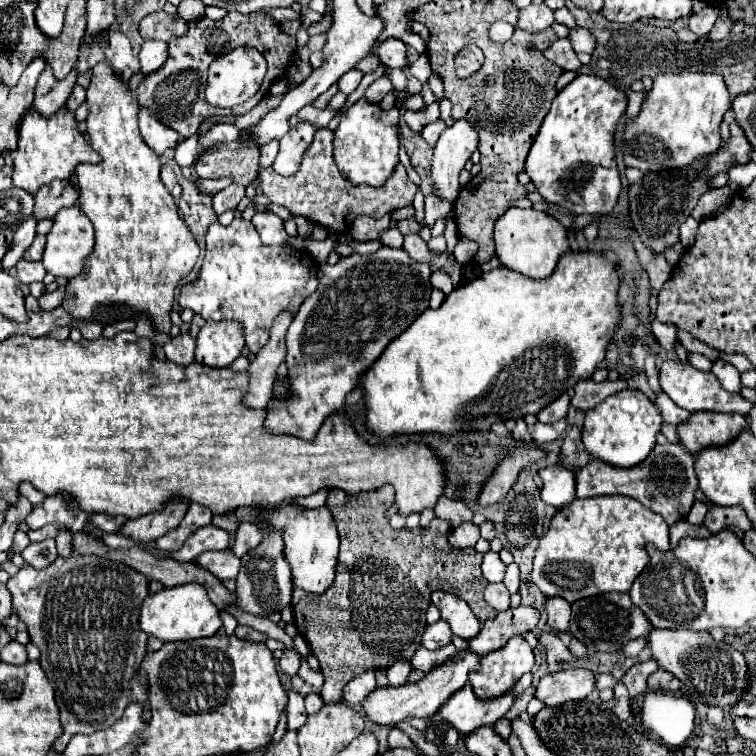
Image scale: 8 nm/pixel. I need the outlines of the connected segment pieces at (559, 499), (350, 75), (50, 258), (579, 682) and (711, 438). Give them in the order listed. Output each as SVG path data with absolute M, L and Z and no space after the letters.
M563 464L545 466L539 470L539 476L543 480L541 498L545 504L563 508L575 498L575 476Z
M351 70L351 72L347 72L347 74L343 74L341 78L339 78L339 92L343 92L343 94L351 94L357 86L359 86L359 82L361 82L361 78L363 78L363 74L359 72L359 70Z
M79 206L61 208L55 214L53 228L47 234L43 266L45 266L47 272L71 280L71 278L75 278L75 276L79 276L83 272L87 254L91 254L93 246L95 246L95 230L93 230L91 220L87 220L87 216L83 216L83 210Z
M561 670L557 674L543 676L535 688L535 698L545 706L559 706L569 700L583 700L595 690L595 676L589 670Z
M695 412L689 416L685 424L677 428L681 444L697 454L703 448L709 446L719 446L719 444L729 444L735 440L739 432L747 428L745 416L739 414L717 414L717 412Z

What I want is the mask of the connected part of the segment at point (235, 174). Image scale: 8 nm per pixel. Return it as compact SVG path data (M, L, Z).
M237 140L229 144L217 144L205 150L201 156L197 156L195 174L199 178L233 178L237 184L249 186L259 174L259 156L261 148L255 148L255 144L243 144L243 148L239 148Z

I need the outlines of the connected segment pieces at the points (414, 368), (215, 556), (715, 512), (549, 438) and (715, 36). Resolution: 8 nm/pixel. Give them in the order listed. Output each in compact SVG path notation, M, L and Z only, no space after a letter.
M567 252L553 276L545 280L531 280L509 268L495 268L461 284L437 310L425 310L403 336L391 340L375 368L359 382L365 396L367 430L379 440L393 434L455 436L471 430L485 432L495 422L537 414L577 382L587 380L605 358L607 344L621 318L617 288L617 266L595 252Z
M221 550L221 552L203 552L195 558L197 564L201 564L201 568L209 570L215 578L219 580L227 580L227 578L237 578L239 572L239 564L241 560L231 552L231 550Z
M711 506L703 524L713 534L717 534L725 528L739 528L743 532L753 528L751 520L739 506Z
M565 418L559 420L559 422L553 422L553 424L541 424L541 422L537 422L531 428L531 438L533 438L533 442L537 446L539 444L545 444L545 442L553 442L553 440L557 440L563 434L565 426L567 426L567 420Z
M721 14L721 16L717 18L717 22L715 22L713 30L707 34L707 40L711 40L711 42L723 40L723 38L729 34L731 26L733 26L733 20L731 20L727 14Z

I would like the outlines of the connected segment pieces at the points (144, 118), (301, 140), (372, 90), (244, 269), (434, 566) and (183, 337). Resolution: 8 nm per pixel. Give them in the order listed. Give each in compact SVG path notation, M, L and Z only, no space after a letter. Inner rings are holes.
M147 108L139 110L139 130L141 130L145 144L155 154L163 154L169 148L175 148L179 142L179 134L175 130L167 128L165 124L161 124L159 120L155 120Z
M299 122L297 128L291 128L281 138L281 148L279 148L279 154L273 162L273 168L283 176L295 174L299 170L299 164L303 162L303 154L309 148L317 130L319 128L309 122Z
M383 76L370 84L365 91L364 97L369 102L379 103L389 92L393 92L397 96L399 102L402 102L406 98L406 92L396 90L386 76Z
M235 218L231 226L221 226L219 222L209 226L207 232L207 254L201 266L201 272L195 282L189 282L181 288L179 306L189 308L205 320L237 320L243 324L245 344L251 354L257 354L269 340L269 328L279 312L295 312L317 290L317 268L311 258L301 248L293 248L289 244L281 246L265 246L255 232L255 226L243 218Z
M385 484L377 492L361 492L359 496L347 496L341 488L331 490L327 496L327 508L333 512L339 536L341 536L341 550L337 560L337 574L335 582L323 596L293 596L293 618L299 634L309 642L313 654L321 662L321 672L325 676L323 684L323 700L325 702L339 702L343 696L343 686L351 682L355 676L361 676L365 670L371 668L389 668L399 656L413 656L421 644L421 636L425 632L425 612L429 606L431 592L447 590L461 596L473 610L473 614L483 624L497 616L495 610L487 606L483 600L483 590L487 580L481 574L481 560L475 548L453 548L447 540L447 532L451 524L443 518L433 518L429 526L417 528L391 528L385 512L389 510L389 502L393 502L393 488Z
M179 334L175 338L169 338L165 344L165 356L169 362L187 366L193 362L193 352L195 352L195 340L189 334Z

